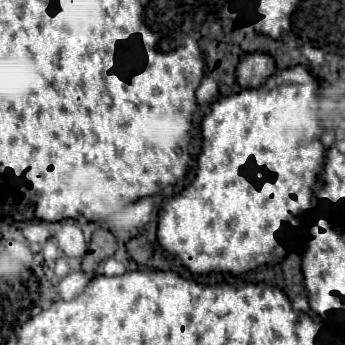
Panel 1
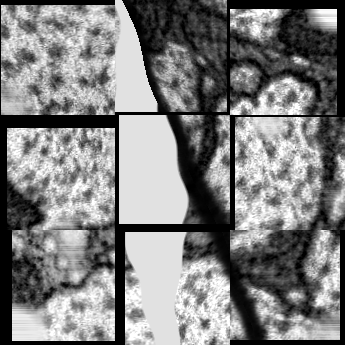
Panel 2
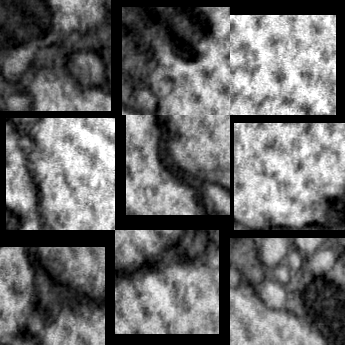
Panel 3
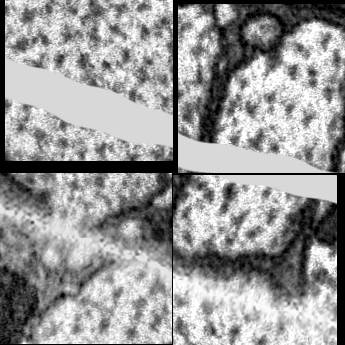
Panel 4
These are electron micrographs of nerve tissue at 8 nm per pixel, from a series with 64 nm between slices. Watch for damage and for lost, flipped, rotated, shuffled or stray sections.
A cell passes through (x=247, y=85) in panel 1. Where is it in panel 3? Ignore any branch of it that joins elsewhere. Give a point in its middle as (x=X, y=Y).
(x=84, y=68)

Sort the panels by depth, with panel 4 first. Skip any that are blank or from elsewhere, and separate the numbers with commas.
4, 2, 1, 3

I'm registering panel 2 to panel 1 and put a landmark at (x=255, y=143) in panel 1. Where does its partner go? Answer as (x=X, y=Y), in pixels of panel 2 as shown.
(x=260, y=148)

